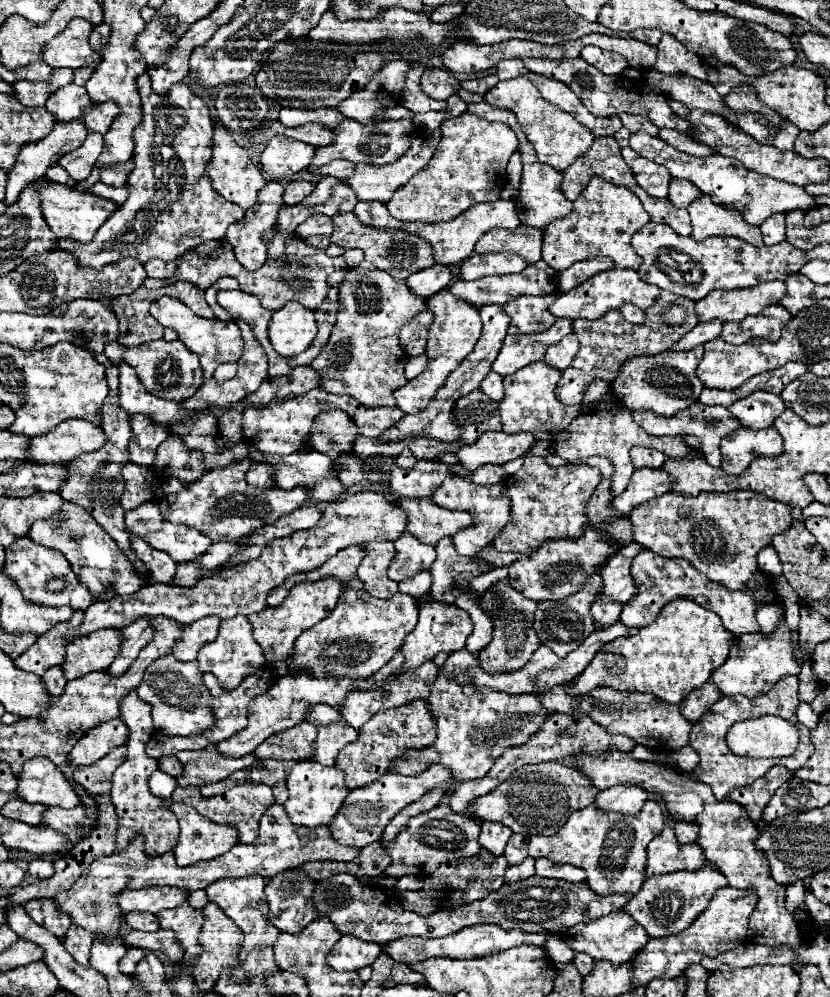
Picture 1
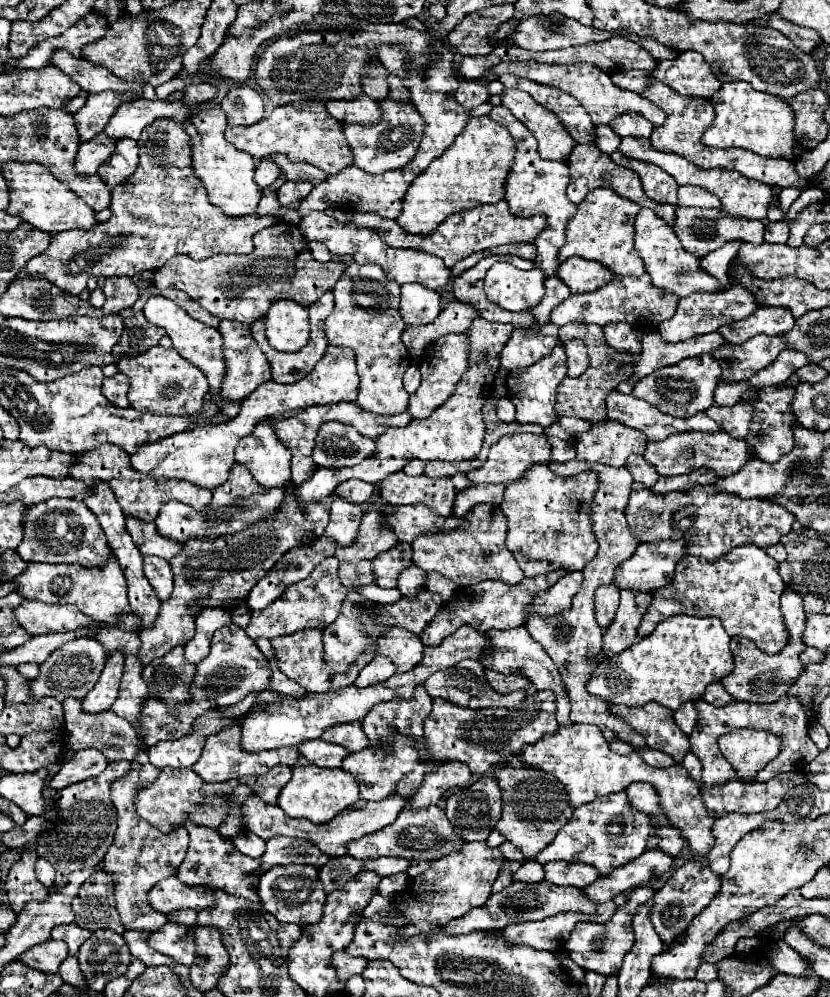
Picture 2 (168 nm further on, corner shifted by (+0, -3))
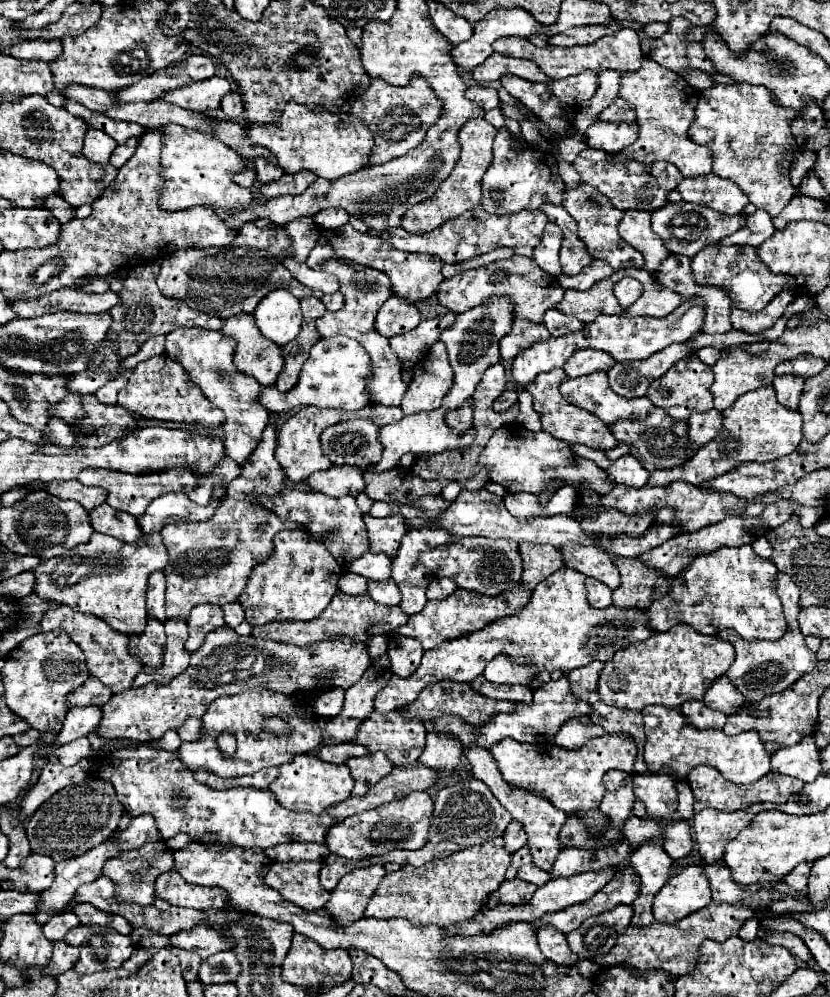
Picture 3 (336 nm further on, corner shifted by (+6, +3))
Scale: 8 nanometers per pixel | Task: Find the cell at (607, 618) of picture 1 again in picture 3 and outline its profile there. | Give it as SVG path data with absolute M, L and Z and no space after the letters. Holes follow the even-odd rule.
M587 579L585 585L587 585L587 601L589 601L593 607L603 609L603 607L607 607L607 605L613 603L613 601L611 601L611 589L607 589L601 581L597 581L597 579Z

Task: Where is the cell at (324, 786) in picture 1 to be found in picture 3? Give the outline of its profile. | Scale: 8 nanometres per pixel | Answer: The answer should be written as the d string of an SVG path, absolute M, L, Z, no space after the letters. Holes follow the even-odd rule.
M301 753L301 755L295 755L289 763L279 767L279 775L269 785L269 789L275 793L281 807L291 809L291 811L311 811L319 815L329 805L349 799L353 791L353 777L347 765L331 765L331 763L321 761L317 755Z

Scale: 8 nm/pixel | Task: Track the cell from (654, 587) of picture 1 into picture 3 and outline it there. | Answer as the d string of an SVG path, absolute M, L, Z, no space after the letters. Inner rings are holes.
M751 545L739 549L719 549L711 555L695 557L695 561L679 573L671 593L661 597L647 609L655 631L669 631L683 623L701 635L715 635L723 629L735 629L743 639L775 639L783 635L781 601L773 589L777 567L769 559L753 553Z

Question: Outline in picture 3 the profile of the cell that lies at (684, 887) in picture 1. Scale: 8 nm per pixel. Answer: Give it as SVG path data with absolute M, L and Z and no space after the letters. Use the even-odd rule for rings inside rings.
M701 865L683 867L655 895L653 915L659 921L679 921L689 913L703 909L711 901L709 881Z

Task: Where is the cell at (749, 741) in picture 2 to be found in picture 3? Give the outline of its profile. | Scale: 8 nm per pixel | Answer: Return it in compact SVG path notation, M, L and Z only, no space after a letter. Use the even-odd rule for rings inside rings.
M647 705L643 709L645 717L645 763L647 771L657 773L667 767L679 781L687 783L687 775L691 769L699 765L715 767L723 777L731 779L737 785L747 785L759 781L769 773L769 755L763 749L763 741L759 741L757 733L739 733L735 737L727 737L723 731L699 731L689 725L679 709L667 709L661 705Z

